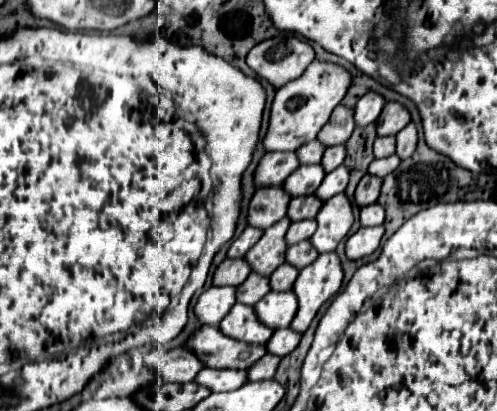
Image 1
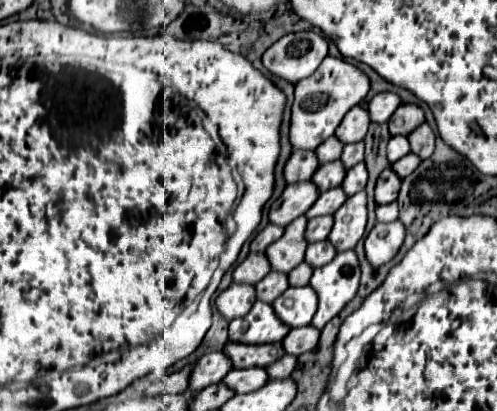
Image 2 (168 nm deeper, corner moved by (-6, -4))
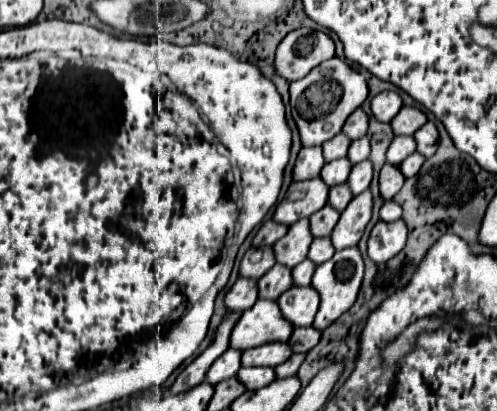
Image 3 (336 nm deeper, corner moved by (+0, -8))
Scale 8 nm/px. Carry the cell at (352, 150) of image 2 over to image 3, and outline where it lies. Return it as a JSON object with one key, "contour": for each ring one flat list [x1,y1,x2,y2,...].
{"contour":[[366,136,360,140,354,140,348,150,348,158,352,160,352,164,358,164,358,162,366,160,368,156,370,156,370,140]]}

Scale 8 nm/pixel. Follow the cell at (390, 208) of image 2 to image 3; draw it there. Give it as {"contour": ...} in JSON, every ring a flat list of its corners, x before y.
{"contour":[[386,200,384,206,380,208,380,220,384,220,384,222,394,222,400,216,402,216,402,208,394,200]]}

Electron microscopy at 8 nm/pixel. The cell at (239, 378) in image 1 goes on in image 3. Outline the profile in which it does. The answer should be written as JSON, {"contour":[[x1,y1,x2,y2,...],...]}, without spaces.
{"contour":[[240,368,238,378,248,390,258,390,276,380,276,374,274,368]]}

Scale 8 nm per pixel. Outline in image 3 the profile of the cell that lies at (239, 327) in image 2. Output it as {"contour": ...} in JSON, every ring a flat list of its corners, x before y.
{"contour":[[258,300,250,310,242,312,242,318,232,330,230,346,248,350,266,342,288,342,294,326,282,318,282,312,274,300]]}

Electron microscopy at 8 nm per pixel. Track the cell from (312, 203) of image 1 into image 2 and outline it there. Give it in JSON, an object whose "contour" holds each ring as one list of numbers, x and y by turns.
{"contour":[[332,188,328,192,322,192,316,200,314,206,310,206,310,210,306,212,306,218,316,218,316,216,324,216,324,214,334,214,346,200,348,196,342,192,342,188]]}

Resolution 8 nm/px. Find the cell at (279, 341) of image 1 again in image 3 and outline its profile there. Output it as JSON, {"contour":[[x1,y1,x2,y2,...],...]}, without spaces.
{"contour":[[308,326,308,328,294,328,288,344,290,344,292,352,308,352,318,340,320,340,320,332,316,328]]}

